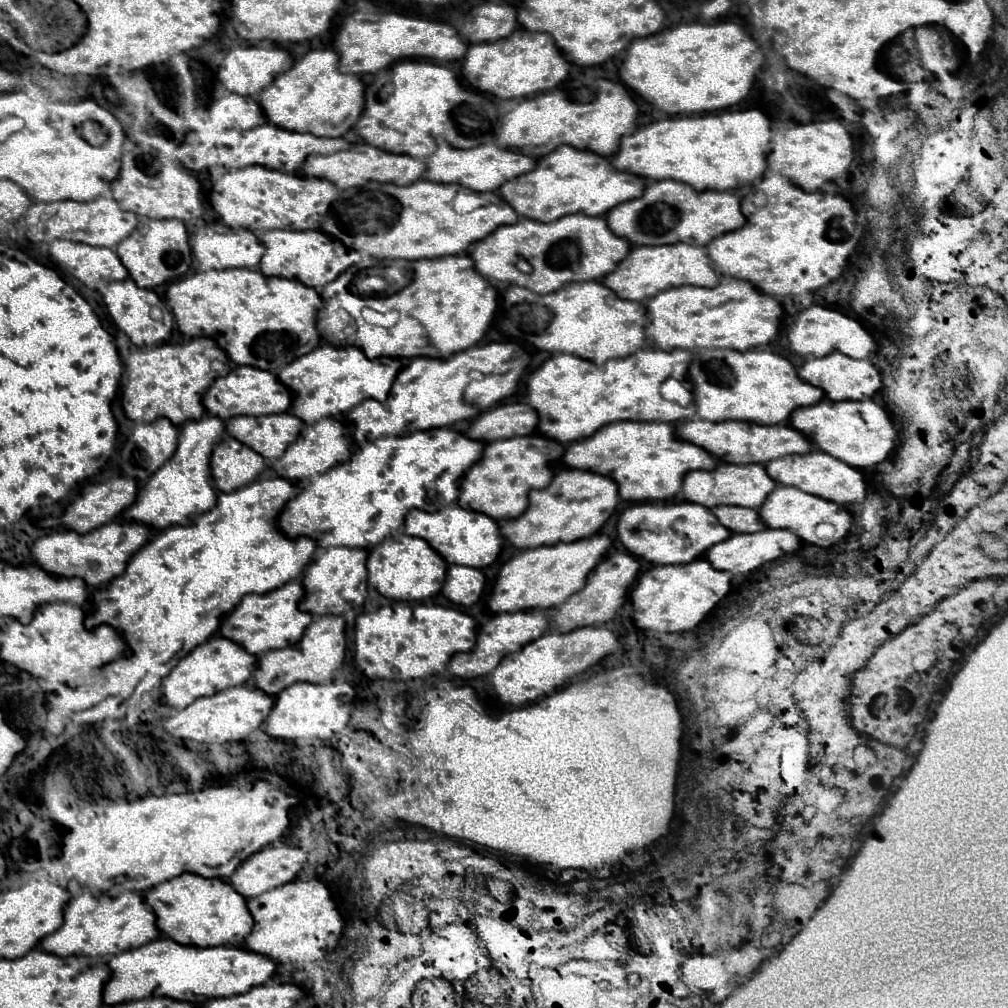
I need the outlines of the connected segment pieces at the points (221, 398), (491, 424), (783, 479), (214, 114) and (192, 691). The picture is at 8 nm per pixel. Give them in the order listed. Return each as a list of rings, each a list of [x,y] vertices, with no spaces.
[[[233,366],[225,376],[219,376],[201,398],[201,404],[209,416],[217,416],[221,420],[233,416],[261,416],[261,414],[279,414],[287,412],[291,402],[291,392],[277,382],[271,372],[261,372],[249,366]]]
[[[503,404],[495,410],[481,412],[467,428],[465,436],[477,442],[491,442],[535,432],[537,412],[529,404]]]
[[[809,450],[803,454],[793,456],[781,456],[777,460],[771,460],[765,464],[765,472],[775,484],[789,484],[797,486],[803,492],[809,492],[813,496],[821,496],[823,500],[835,502],[835,504],[847,504],[847,502],[863,502],[865,496],[865,484],[861,478],[861,472],[847,466],[845,462],[829,456],[821,450]]]
[[[233,92],[225,94],[221,100],[211,104],[209,122],[217,128],[241,128],[249,130],[263,122],[259,102],[251,96],[237,96]]]
[[[211,636],[207,642],[193,648],[187,656],[183,656],[175,664],[171,674],[161,682],[159,702],[167,704],[173,710],[181,710],[199,696],[211,696],[215,692],[221,692],[227,686],[247,684],[251,678],[253,666],[255,666],[255,658],[247,654],[239,644],[221,636]]]

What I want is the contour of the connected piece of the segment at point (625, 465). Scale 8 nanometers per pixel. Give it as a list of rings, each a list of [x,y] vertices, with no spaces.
[[[617,422],[607,424],[593,436],[573,442],[563,452],[567,468],[587,470],[607,476],[617,486],[617,506],[613,514],[623,512],[629,506],[649,500],[667,501],[681,490],[681,476],[689,470],[715,468],[715,458],[703,448],[677,440],[669,424],[663,422]]]

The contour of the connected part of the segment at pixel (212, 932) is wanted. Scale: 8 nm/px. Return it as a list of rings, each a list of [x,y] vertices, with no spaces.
[[[181,874],[165,880],[165,894],[161,890],[147,892],[147,906],[155,914],[157,930],[183,946],[233,946],[253,930],[253,920],[247,912],[245,900],[223,880],[203,878],[197,874]]]

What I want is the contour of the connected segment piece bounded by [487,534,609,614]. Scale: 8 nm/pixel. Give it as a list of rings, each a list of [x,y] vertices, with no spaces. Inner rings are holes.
[[[593,536],[587,540],[577,540],[571,544],[557,546],[539,546],[533,550],[523,550],[503,564],[501,572],[495,578],[493,590],[487,598],[487,608],[493,614],[499,612],[531,612],[531,610],[549,610],[563,604],[573,592],[579,592],[585,586],[587,574],[601,560],[603,552],[609,546],[607,536]]]

